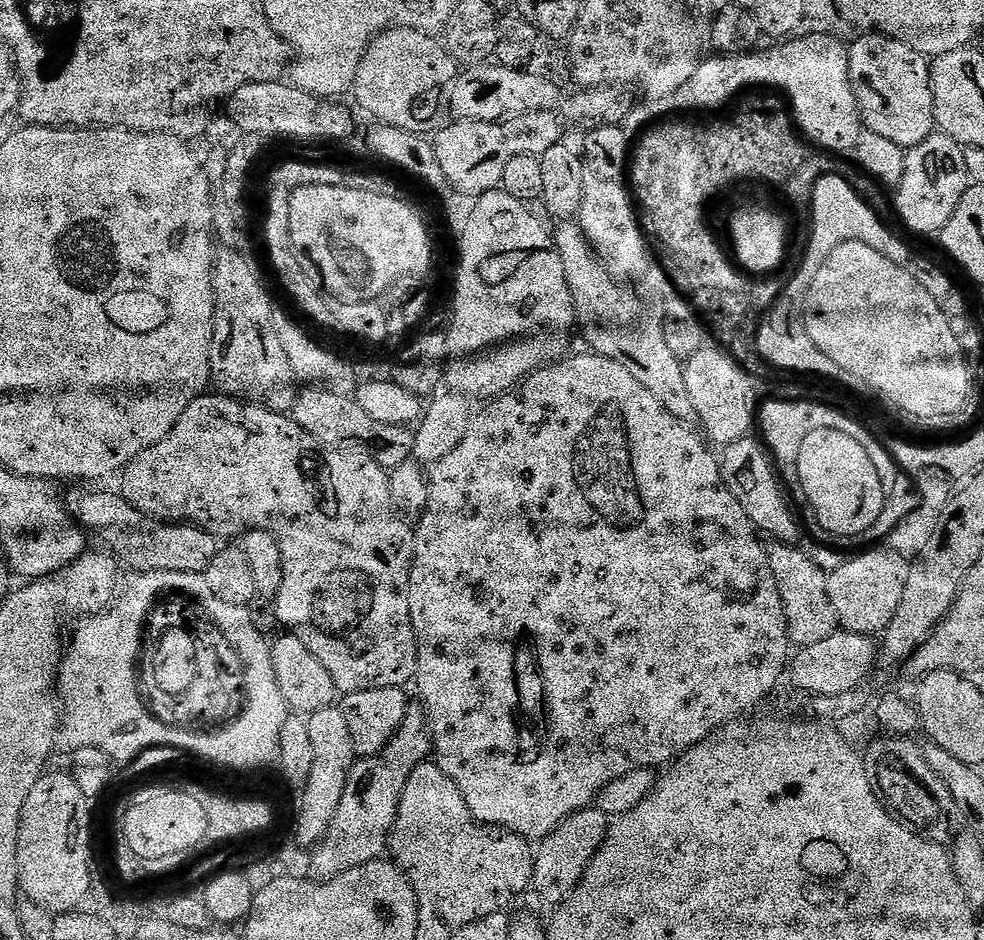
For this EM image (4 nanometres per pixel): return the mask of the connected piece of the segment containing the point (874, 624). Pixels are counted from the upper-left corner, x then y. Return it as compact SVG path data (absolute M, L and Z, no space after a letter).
M884 546L864 550L856 555L838 570L828 573L830 606L834 606L834 614L843 631L875 637L883 634L890 626L894 614L898 614L910 564L907 559Z

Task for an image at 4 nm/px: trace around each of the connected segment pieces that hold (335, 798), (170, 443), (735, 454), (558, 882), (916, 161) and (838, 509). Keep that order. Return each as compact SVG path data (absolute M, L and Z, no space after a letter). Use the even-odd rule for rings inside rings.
M333 706L326 710L318 710L307 717L307 722L314 744L314 766L302 790L304 805L300 808L298 826L304 830L304 840L309 840L315 846L324 839L334 814L338 814L348 775L352 773L352 765L358 757L354 750L354 738L350 738L350 725L346 722L343 707Z
M205 394L199 396L194 402L190 402L190 406L186 406L186 414L182 414L182 418L178 418L178 422L174 426L174 430L170 434L166 434L166 438L162 438L162 442L158 442L158 446L150 446L150 450L142 450L142 454L138 454L138 458L134 458L119 473L120 480L119 495L123 496L126 502L130 502L130 506L134 506L138 511L144 512L148 516L155 516L157 520L167 520L169 522L191 522L197 524L200 528L205 528L217 538L223 536L243 537L245 532L252 532L256 528L258 530L267 530L270 534L274 534L274 538L278 538L278 546L282 546L282 562L284 563L284 578L282 580L282 590L276 596L274 607L276 607L276 616L285 624L287 631L298 637L302 642L302 646L306 646L306 650L310 650L310 654L314 654L314 658L318 658L318 662L322 662L322 666L326 666L326 670L330 670L330 678L334 678L337 689L341 693L357 692L358 690L378 690L379 688L404 688L405 685L416 675L416 631L412 625L410 618L410 602L408 601L408 583L410 582L410 574L412 573L412 560L416 557L416 533L413 525L401 513L396 510L396 503L392 500L390 494L390 475L382 467L378 466L378 462L374 462L365 456L349 456L346 452L336 452L333 448L326 448L319 444L310 434L306 434L306 430L302 430L302 426L298 426L291 415L283 412L271 412L265 408L260 408L256 404L250 404L242 400L235 399L223 394Z
M745 438L727 445L719 457L720 471L724 473L724 481L729 490L738 498L742 510L752 519L753 524L761 533L769 532L769 537L777 541L795 545L800 536L800 528L792 517L792 508L784 497L781 477L766 451L765 445L759 439Z
M595 806L583 808L580 812L570 814L560 823L558 830L554 830L545 840L539 841L534 848L532 861L531 887L551 906L559 906L569 900L581 878L586 874L594 854L604 845L608 837L610 817L602 814L602 810Z
M942 131L933 132L926 142L918 142L918 146L907 149L906 171L902 174L902 182L895 185L896 212L900 220L912 232L920 236L935 237L950 222L950 214L958 210L958 202L962 202L962 194L966 194L968 185L968 171L966 170L966 158L964 148L954 138L950 138Z
M820 429L814 431L814 434L807 435L806 442L799 451L797 474L801 479L802 496L808 499L807 507L812 510L815 520L821 523L824 531L832 538L862 535L878 521L886 499L882 480L866 450L842 430Z

